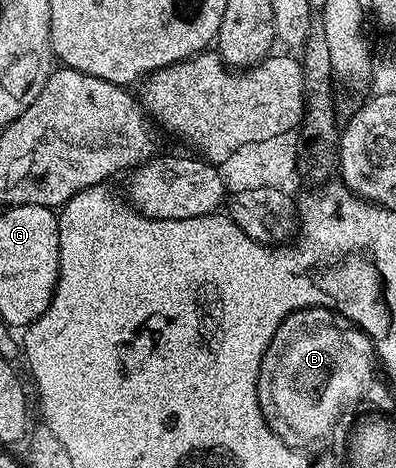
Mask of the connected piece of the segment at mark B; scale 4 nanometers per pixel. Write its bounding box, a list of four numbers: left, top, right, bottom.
[258,309,372,450]

